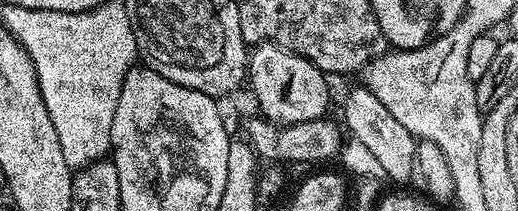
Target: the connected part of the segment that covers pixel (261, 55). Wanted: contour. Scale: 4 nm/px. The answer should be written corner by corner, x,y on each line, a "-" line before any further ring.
258,45
248,54
247,57
247,81
253,84
253,93
261,104
260,116
276,123
278,126
294,125
295,123
307,123
320,117
325,117
329,109
329,85
326,74
316,69
313,62
282,45

